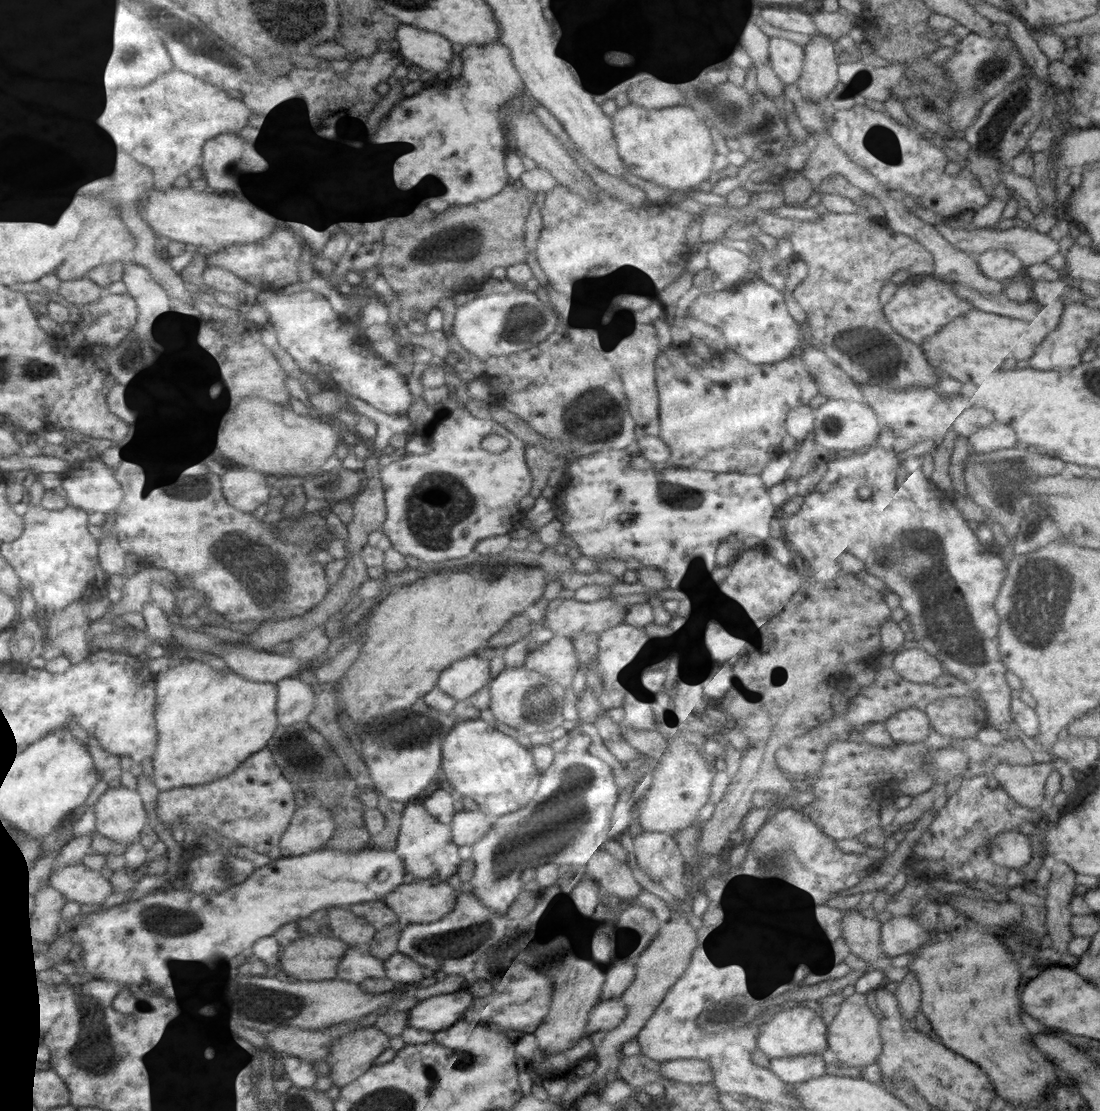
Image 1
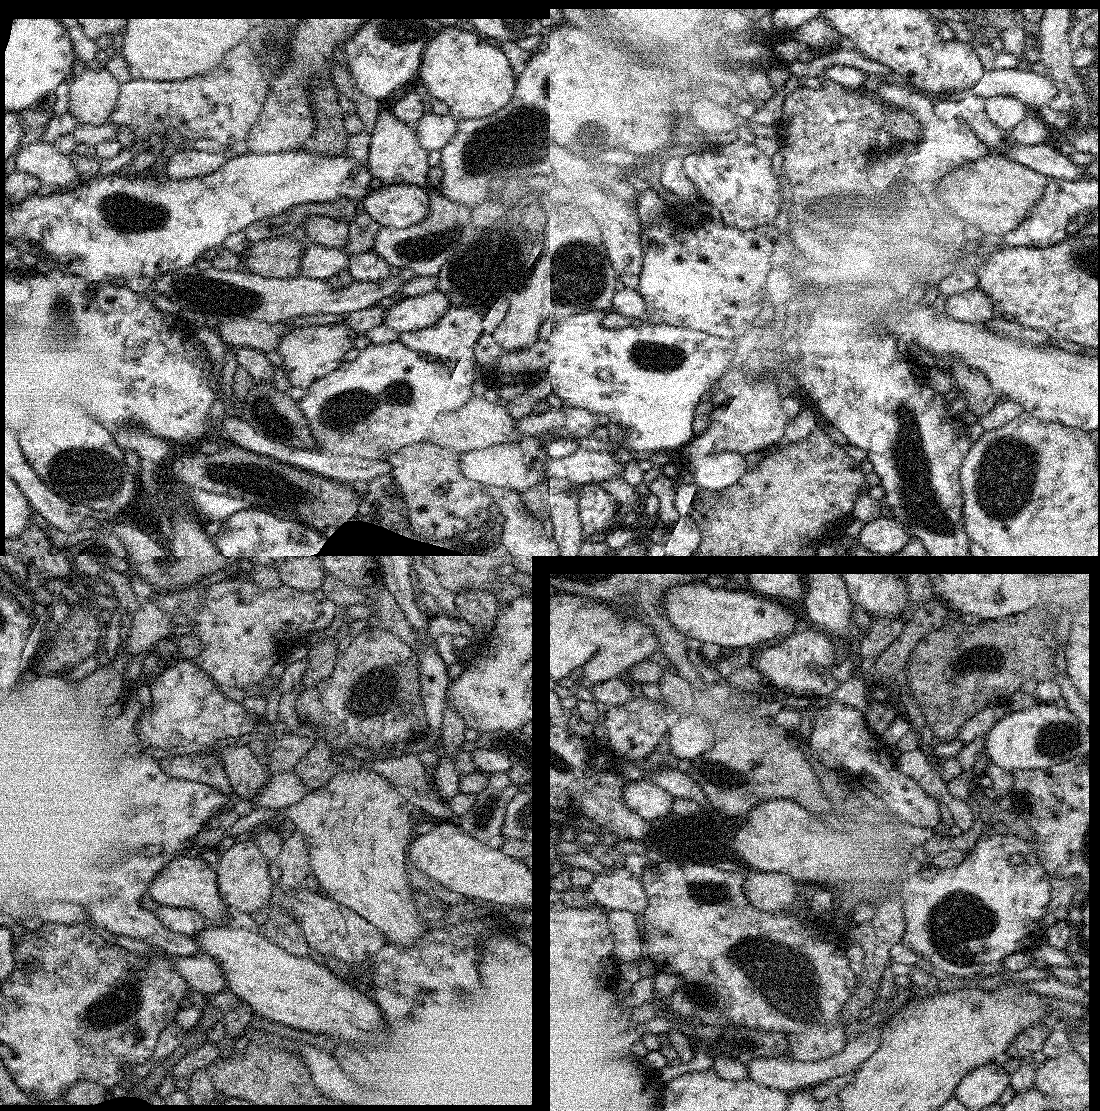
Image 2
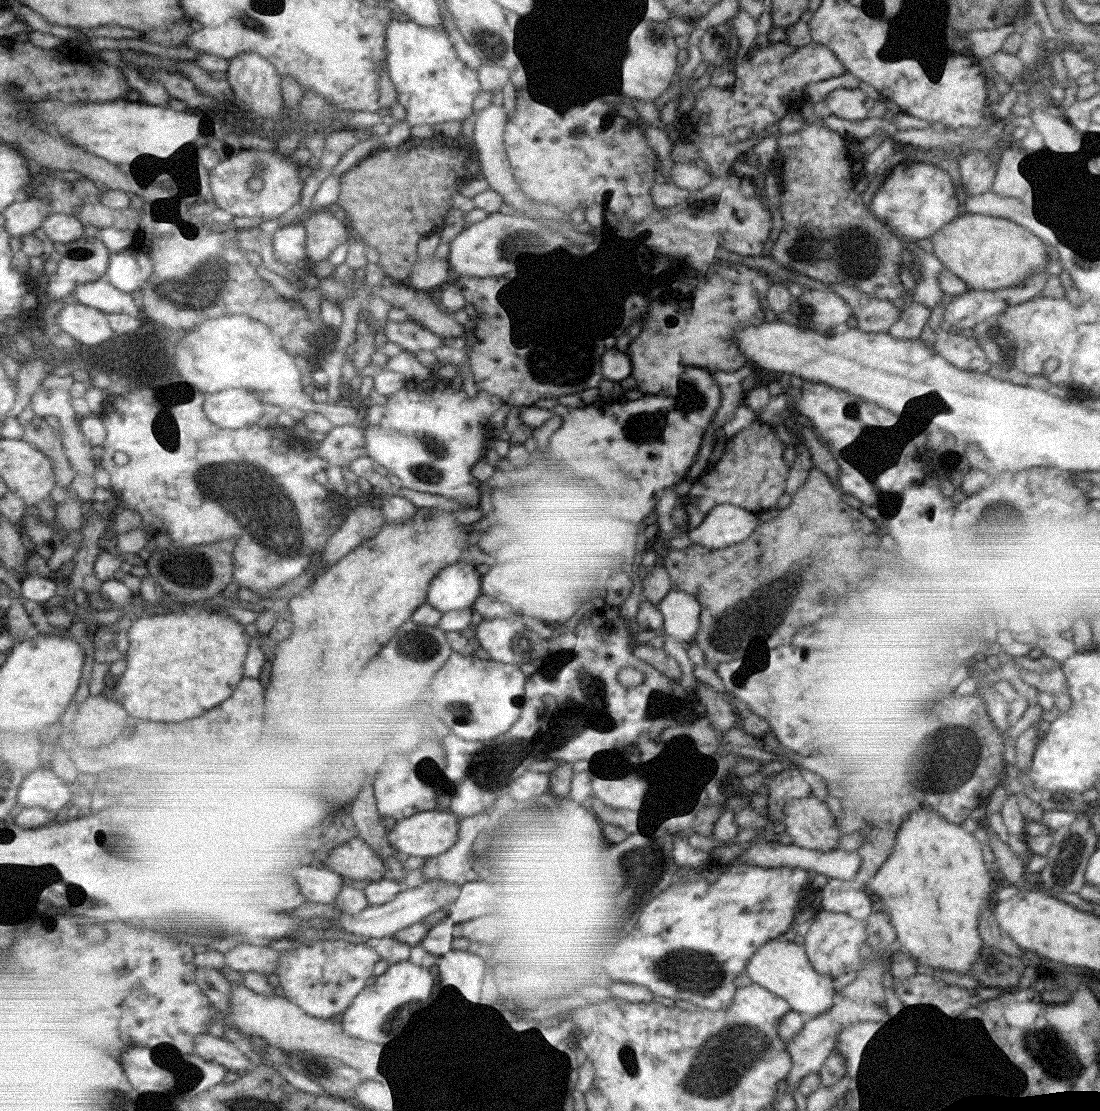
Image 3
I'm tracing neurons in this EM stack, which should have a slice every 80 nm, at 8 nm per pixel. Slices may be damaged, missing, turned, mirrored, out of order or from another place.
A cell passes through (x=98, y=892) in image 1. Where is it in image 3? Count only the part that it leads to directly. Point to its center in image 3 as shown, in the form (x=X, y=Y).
(x=42, y=790)

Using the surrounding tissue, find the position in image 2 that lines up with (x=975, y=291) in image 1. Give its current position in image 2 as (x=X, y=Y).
(x=981, y=132)

